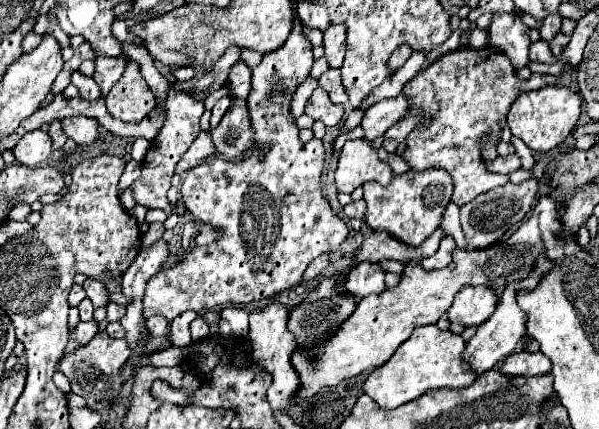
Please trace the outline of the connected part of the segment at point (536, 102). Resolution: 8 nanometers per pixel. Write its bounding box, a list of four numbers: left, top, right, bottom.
[507,86,581,150]

